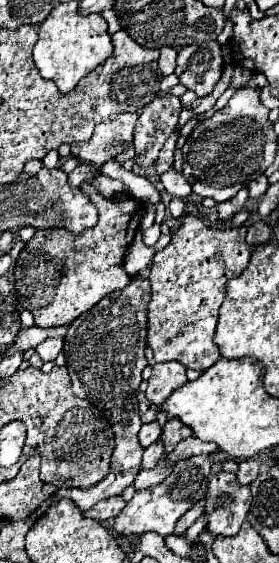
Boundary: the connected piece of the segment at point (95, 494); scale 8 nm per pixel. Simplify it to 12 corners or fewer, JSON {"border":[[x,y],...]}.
{"border":[[133,277],[69,325],[73,393],[115,433],[111,471],[57,489],[81,511],[141,471],[137,389],[149,279]]}

